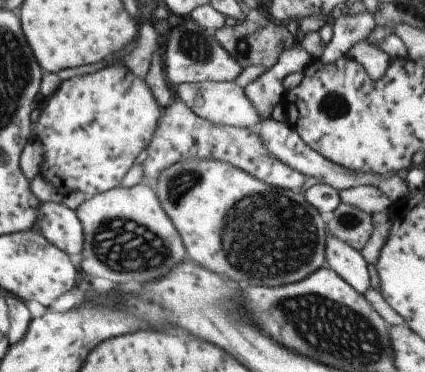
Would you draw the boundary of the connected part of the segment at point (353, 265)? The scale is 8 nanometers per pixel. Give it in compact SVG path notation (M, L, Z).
M332 233L325 240L325 266L330 267L361 295L370 287L368 268L364 257L354 247L342 242Z

